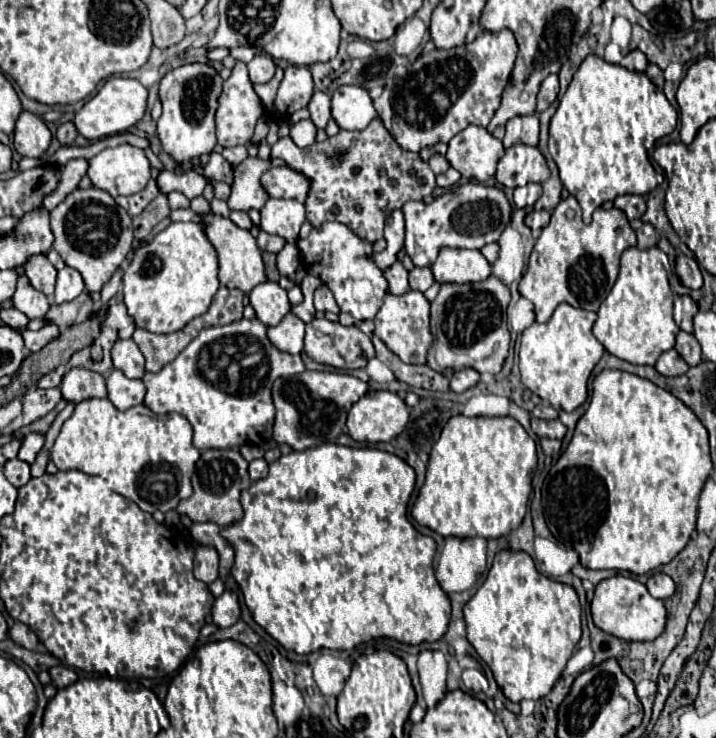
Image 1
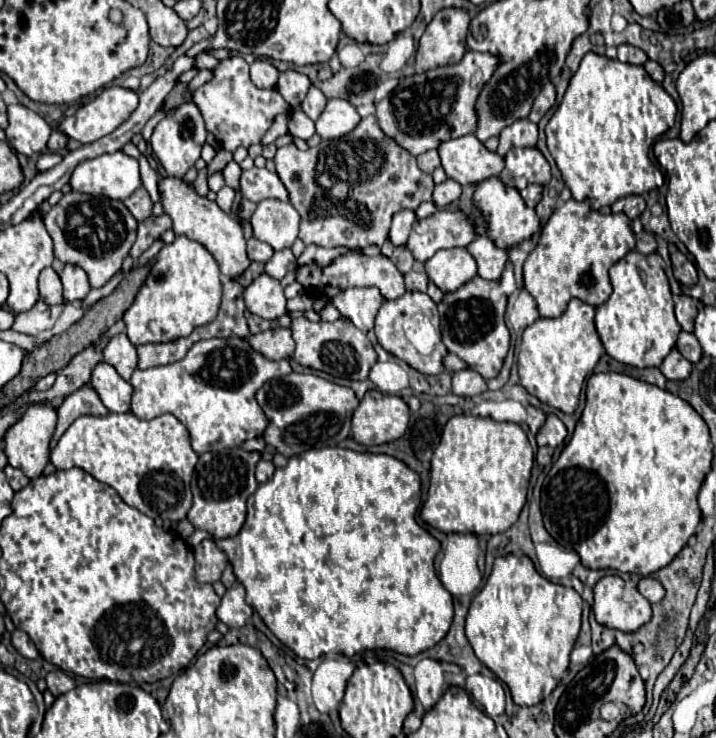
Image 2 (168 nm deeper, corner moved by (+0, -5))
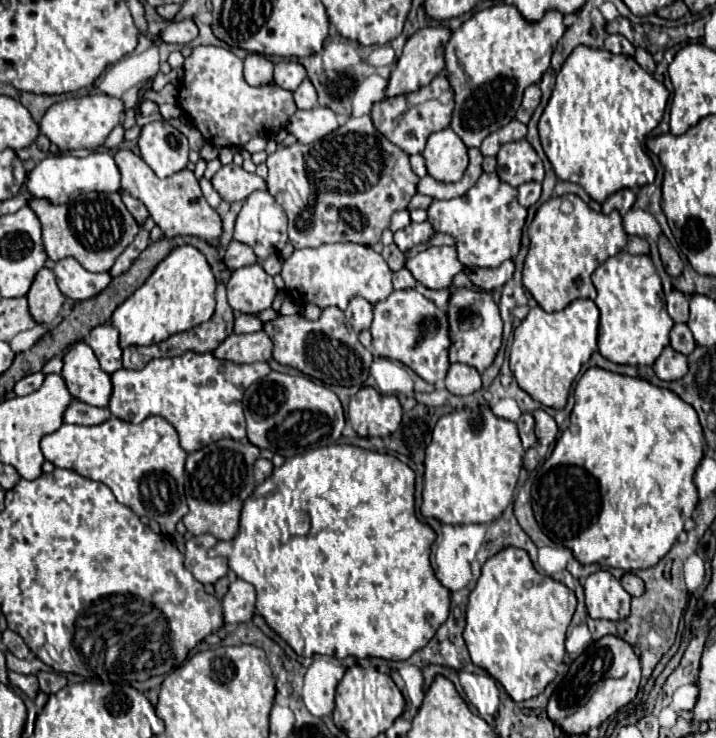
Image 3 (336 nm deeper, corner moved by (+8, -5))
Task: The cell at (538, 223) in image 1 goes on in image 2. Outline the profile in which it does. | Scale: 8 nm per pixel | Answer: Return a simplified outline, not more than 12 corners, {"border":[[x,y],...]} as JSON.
{"border":[[498,178],[478,184],[474,202],[498,248],[541,229],[535,210]]}

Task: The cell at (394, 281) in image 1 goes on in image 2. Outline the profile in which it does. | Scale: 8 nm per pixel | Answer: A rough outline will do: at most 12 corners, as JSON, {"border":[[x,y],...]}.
{"border":[[350,252],[328,266],[302,266],[308,294],[332,298],[348,286],[376,286],[400,298],[404,276],[384,256]]}

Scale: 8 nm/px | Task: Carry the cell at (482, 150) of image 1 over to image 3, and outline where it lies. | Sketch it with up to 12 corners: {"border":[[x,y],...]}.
{"border":[[450,128],[434,132],[422,150],[438,182],[458,182],[466,146]]}

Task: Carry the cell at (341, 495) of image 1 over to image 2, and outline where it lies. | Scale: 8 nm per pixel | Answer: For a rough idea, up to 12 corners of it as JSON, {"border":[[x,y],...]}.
{"border":[[296,454],[214,540],[296,656],[454,616],[388,454]]}

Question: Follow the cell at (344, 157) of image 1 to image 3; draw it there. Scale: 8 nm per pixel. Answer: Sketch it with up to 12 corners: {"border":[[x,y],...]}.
{"border":[[370,116],[268,156],[294,248],[374,246],[416,194]]}

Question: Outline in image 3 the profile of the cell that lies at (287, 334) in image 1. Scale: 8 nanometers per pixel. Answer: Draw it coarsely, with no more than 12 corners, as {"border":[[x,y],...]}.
{"border":[[264,330],[230,334],[214,356],[234,364],[268,362]]}

